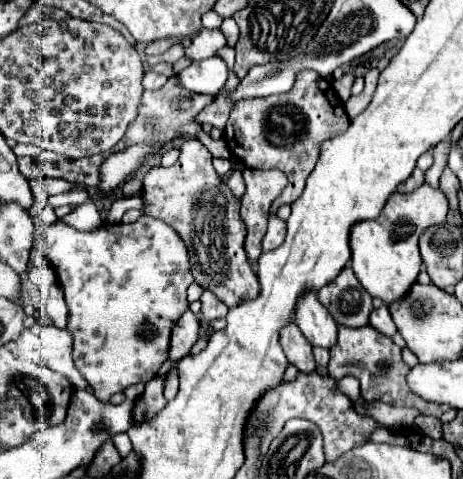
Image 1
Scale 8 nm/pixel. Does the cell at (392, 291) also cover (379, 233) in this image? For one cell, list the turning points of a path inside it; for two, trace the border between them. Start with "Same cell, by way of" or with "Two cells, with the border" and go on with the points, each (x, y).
Same cell, by way of (383, 266)

